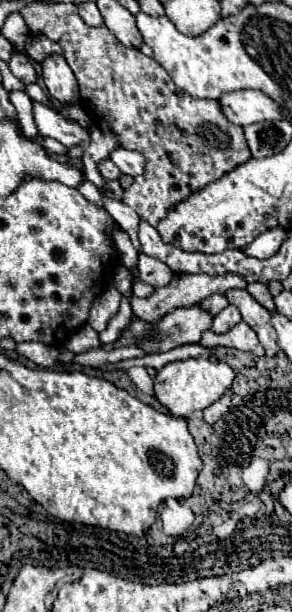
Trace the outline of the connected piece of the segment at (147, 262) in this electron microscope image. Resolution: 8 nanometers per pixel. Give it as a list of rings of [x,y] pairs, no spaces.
[[[141,253],[139,265],[135,271],[135,279],[141,279],[155,288],[161,288],[173,279],[173,271],[165,263],[161,263],[159,259],[151,259]]]

